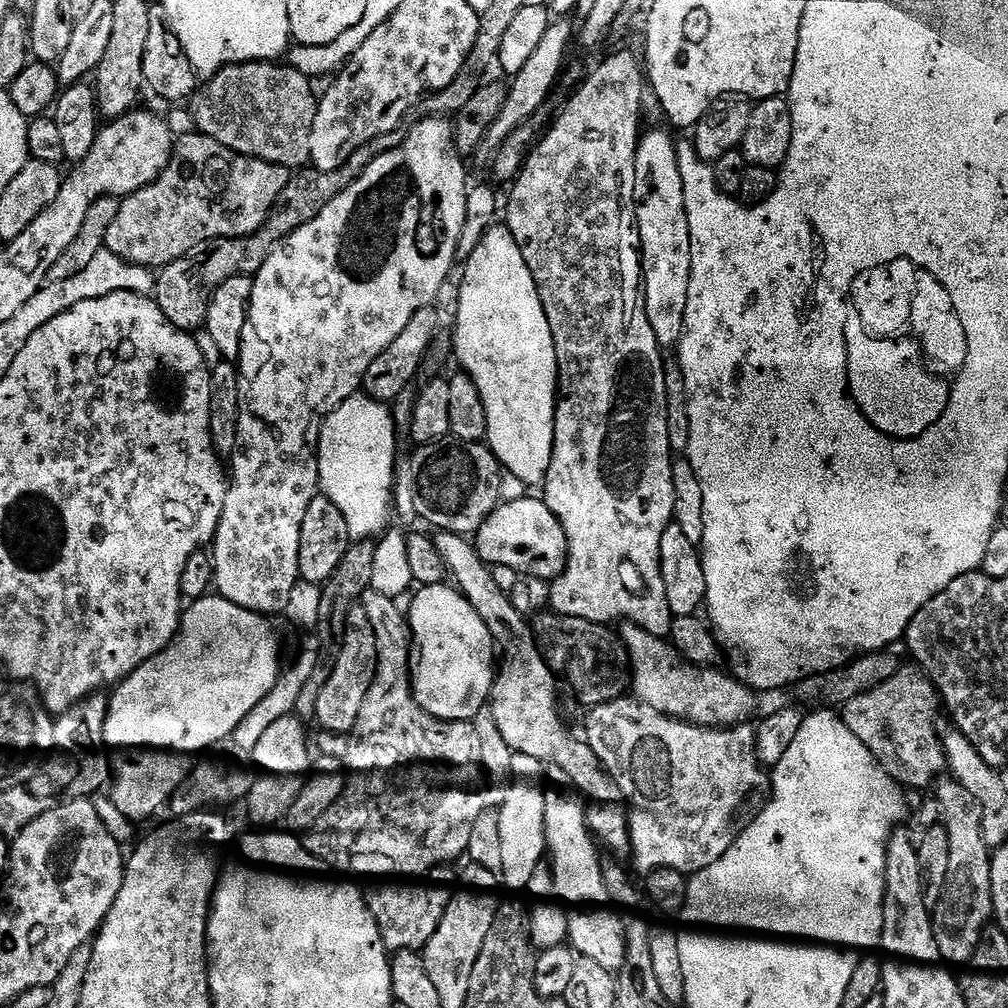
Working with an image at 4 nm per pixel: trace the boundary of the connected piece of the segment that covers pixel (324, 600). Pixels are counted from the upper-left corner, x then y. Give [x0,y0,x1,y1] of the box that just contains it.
[295,543,375,722]

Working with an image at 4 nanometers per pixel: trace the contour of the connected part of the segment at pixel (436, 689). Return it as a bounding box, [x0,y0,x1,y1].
[406,584,494,721]

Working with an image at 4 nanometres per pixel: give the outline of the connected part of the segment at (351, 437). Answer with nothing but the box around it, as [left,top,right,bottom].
[316,394,398,537]

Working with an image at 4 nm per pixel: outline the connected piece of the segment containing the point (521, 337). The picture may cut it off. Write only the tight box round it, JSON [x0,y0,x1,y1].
[450,226,560,486]

